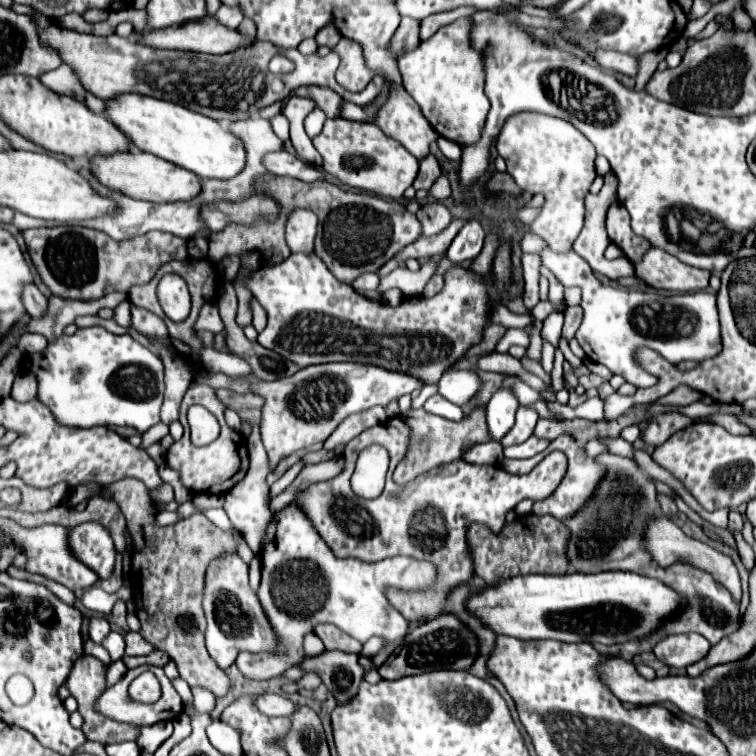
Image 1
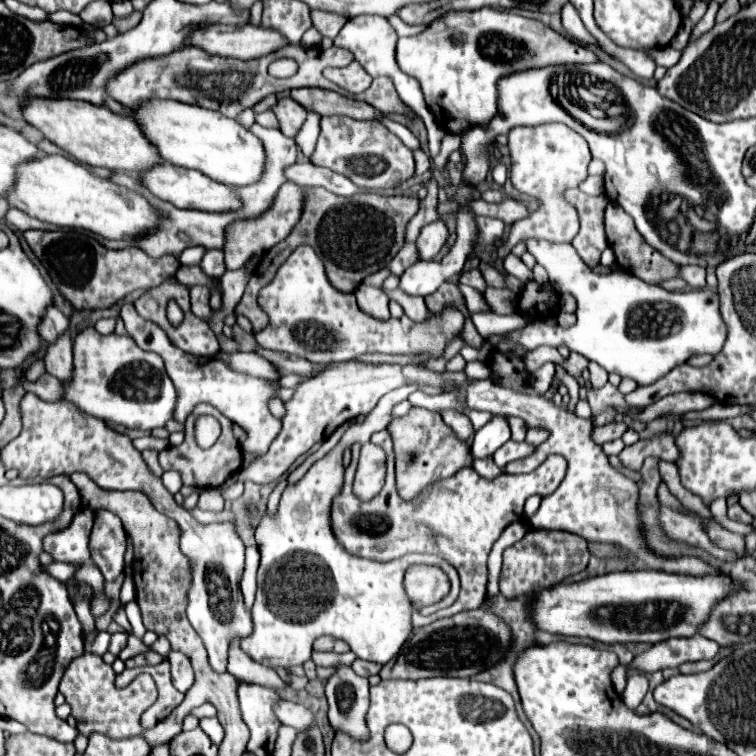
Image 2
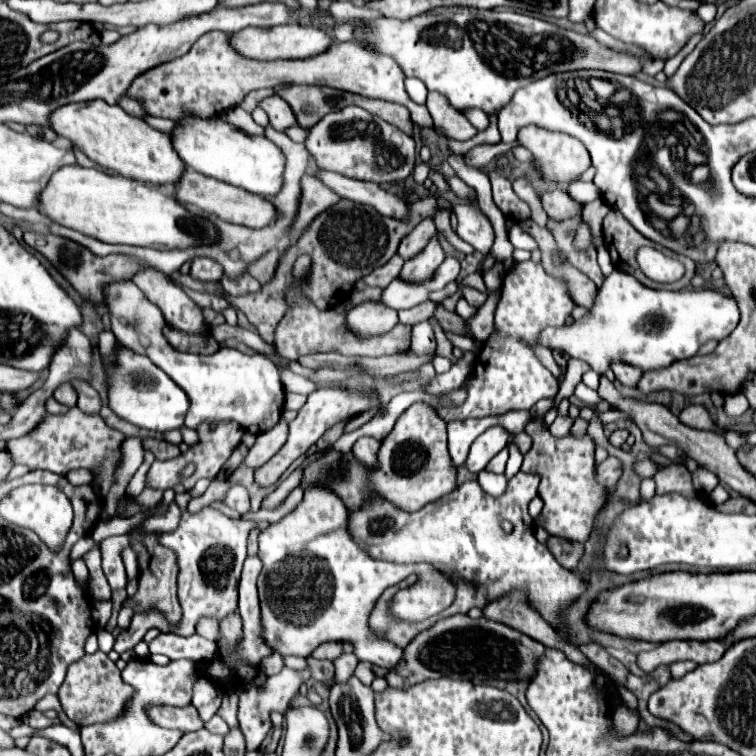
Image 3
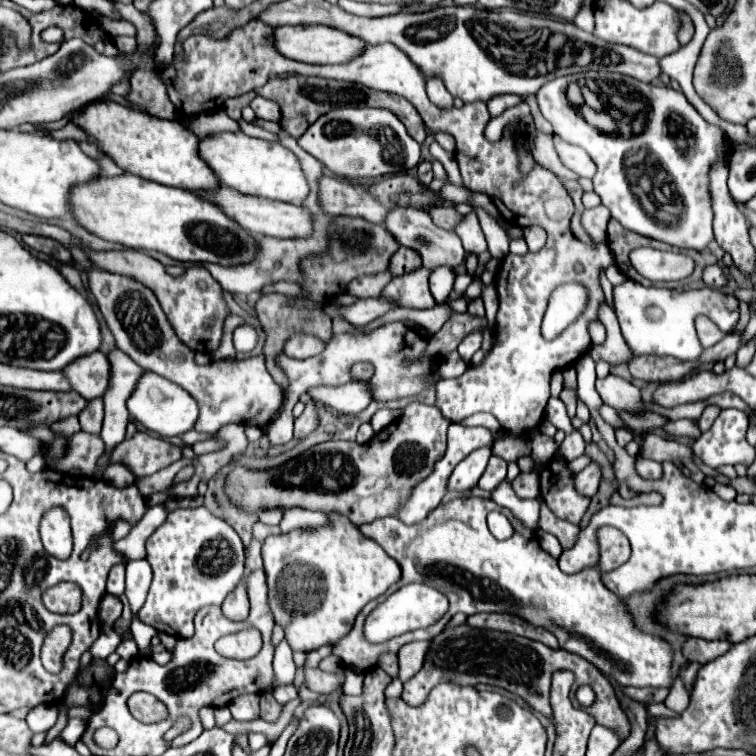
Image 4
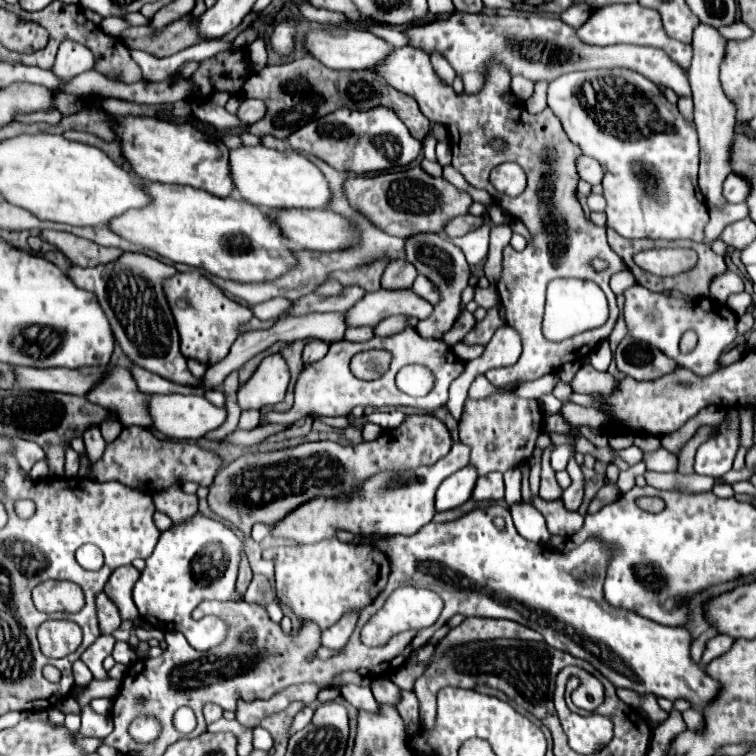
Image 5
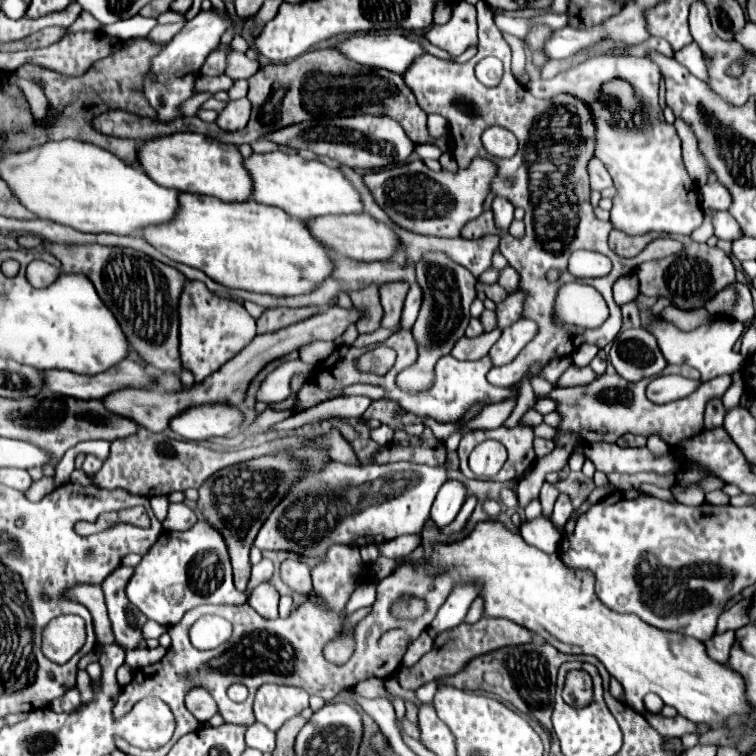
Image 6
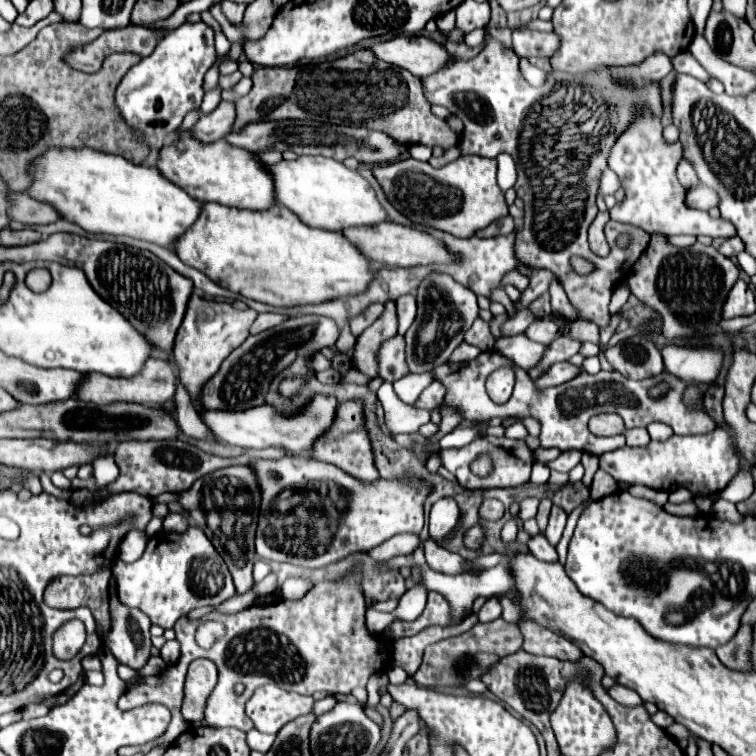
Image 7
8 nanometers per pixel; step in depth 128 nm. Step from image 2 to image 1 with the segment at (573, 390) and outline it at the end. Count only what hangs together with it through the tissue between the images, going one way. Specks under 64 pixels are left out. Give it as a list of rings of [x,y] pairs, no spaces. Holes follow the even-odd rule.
[[[542,340],[542,366],[546,372],[552,370],[552,362],[554,362],[554,346],[548,340]]]

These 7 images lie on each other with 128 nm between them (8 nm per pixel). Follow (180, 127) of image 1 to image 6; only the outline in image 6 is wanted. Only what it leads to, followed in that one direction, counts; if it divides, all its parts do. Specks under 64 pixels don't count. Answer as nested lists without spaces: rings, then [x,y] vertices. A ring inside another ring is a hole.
[[[280,150],[270,154],[252,154],[244,158],[244,168],[252,178],[252,198],[266,206],[276,206],[286,214],[308,220],[326,214],[352,214],[362,212],[360,194],[342,176],[338,168],[332,168],[320,160],[304,160],[298,154],[284,154]]]

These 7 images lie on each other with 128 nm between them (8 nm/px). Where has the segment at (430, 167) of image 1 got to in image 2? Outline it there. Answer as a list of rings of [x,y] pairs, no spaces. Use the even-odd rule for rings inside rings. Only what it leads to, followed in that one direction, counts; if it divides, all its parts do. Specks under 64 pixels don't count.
[[[434,178],[426,180],[424,182],[424,188],[426,188],[426,198],[420,200],[420,210],[418,214],[408,222],[408,228],[406,228],[406,242],[416,242],[416,236],[420,234],[420,228],[432,220],[438,218],[438,212],[436,212],[436,204],[438,204],[438,182]]]

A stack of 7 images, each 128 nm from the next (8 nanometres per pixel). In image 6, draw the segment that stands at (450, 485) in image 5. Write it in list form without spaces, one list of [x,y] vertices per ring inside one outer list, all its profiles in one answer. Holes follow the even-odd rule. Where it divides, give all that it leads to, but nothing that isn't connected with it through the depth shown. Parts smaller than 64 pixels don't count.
[[[446,480],[434,500],[432,520],[438,526],[448,526],[460,512],[464,500],[466,500],[466,486],[458,480]]]

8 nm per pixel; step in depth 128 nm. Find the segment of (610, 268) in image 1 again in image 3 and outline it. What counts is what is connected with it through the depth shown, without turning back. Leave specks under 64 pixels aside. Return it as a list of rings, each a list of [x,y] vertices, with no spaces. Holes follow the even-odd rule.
[[[564,190],[544,192],[540,198],[542,198],[542,206],[544,206],[546,214],[552,216],[554,220],[574,218],[582,207],[579,202],[576,202],[576,200],[574,200],[568,192],[564,192]],[[582,220],[575,235],[574,244],[578,250],[585,251],[592,242],[590,228]]]

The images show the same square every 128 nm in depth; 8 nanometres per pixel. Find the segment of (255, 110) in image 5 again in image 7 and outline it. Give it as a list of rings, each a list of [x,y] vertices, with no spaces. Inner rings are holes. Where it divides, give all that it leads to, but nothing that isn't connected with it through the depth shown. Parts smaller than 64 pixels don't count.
[[[220,102],[212,114],[202,114],[196,126],[192,128],[192,136],[200,142],[216,142],[224,138],[236,120],[236,104]]]

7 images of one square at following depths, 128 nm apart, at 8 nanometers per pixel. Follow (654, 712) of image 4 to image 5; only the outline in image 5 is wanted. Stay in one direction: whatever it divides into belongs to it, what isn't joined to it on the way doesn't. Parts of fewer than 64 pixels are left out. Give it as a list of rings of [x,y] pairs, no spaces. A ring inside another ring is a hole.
[[[690,708],[686,710],[682,715],[684,722],[689,730],[702,730],[704,718],[701,712]]]

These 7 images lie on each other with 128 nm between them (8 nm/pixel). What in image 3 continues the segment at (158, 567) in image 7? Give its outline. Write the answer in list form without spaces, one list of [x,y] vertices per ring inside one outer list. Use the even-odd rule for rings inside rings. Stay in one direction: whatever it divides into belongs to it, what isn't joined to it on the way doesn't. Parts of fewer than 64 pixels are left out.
[[[204,508],[202,512],[190,514],[184,512],[180,518],[180,524],[174,532],[166,532],[160,536],[160,542],[168,548],[172,548],[178,556],[178,598],[182,606],[182,620],[172,626],[164,618],[164,614],[150,610],[148,614],[134,614],[132,624],[128,630],[122,630],[116,636],[114,650],[118,654],[134,648],[150,628],[160,628],[162,632],[174,632],[180,636],[194,634],[196,624],[200,618],[214,618],[222,620],[228,614],[234,614],[238,610],[238,580],[242,572],[242,564],[246,558],[246,538],[248,532],[254,528],[254,522],[246,520],[232,520],[222,512],[210,512],[214,508]]]

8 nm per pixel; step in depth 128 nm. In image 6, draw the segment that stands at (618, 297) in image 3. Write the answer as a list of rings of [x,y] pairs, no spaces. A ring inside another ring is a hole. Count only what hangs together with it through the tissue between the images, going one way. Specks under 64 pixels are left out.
[[[654,316],[646,330],[658,340],[658,346],[670,364],[688,364],[700,372],[700,378],[716,378],[720,374],[734,374],[734,372],[740,372],[740,368],[744,366],[744,358],[732,350],[736,340],[742,336],[744,324],[734,318],[726,318],[726,320],[716,318],[708,324],[698,326],[692,332],[682,332],[674,324],[662,320],[660,316]]]

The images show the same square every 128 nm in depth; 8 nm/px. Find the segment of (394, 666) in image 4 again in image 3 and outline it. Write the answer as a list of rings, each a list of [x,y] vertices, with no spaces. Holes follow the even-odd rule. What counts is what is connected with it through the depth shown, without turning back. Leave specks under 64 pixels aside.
[[[312,484],[304,490],[302,502],[292,512],[288,512],[278,524],[272,524],[258,534],[258,546],[260,546],[258,556],[264,564],[258,576],[258,594],[262,610],[260,638],[272,652],[278,650],[282,656],[302,656],[302,658],[308,658],[322,642],[332,640],[350,642],[354,646],[354,654],[358,660],[368,660],[376,666],[392,668],[398,664],[402,648],[374,634],[368,626],[368,618],[382,592],[404,580],[406,574],[412,574],[418,564],[392,564],[370,558],[350,538],[346,518],[348,510],[340,500],[340,496],[322,484]]]

